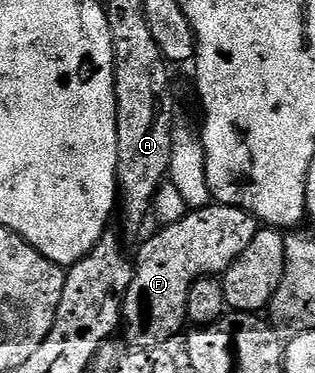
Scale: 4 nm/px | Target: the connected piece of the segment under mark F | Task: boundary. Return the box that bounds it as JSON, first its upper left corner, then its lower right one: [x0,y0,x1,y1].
[122,204,259,348]

